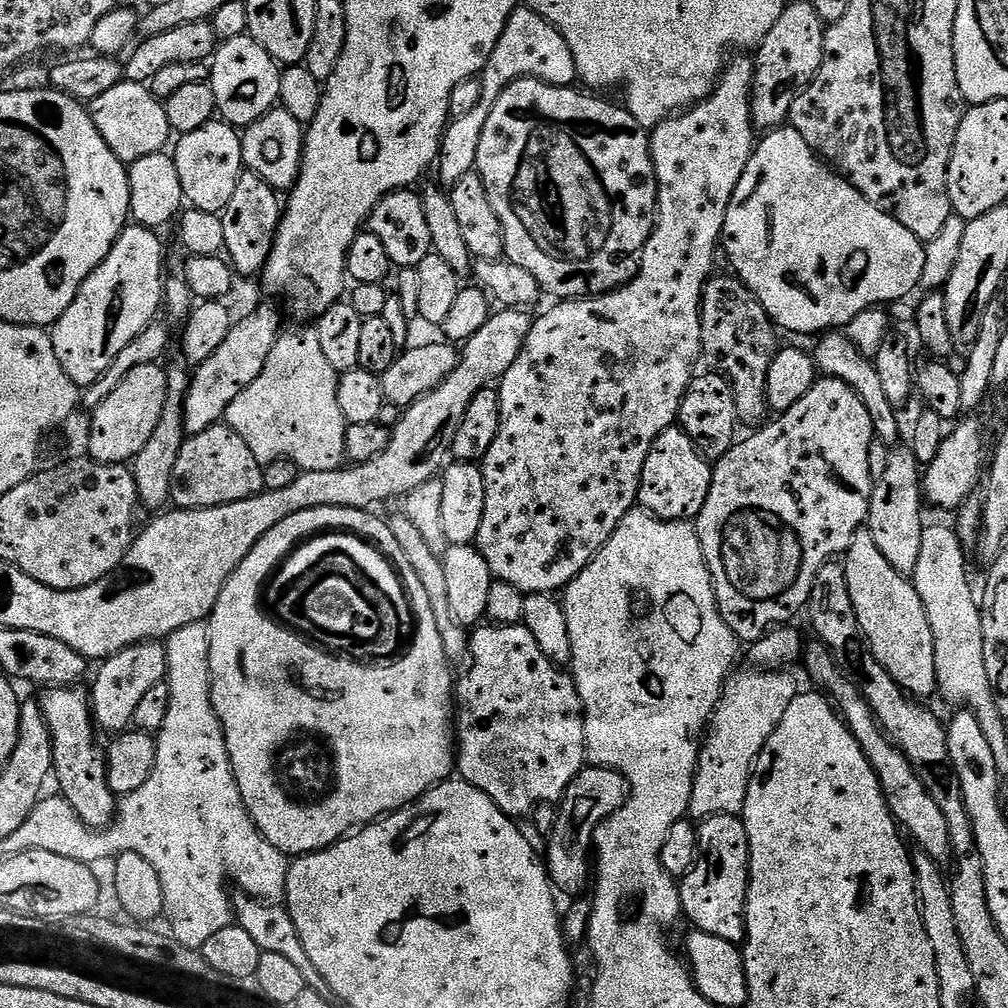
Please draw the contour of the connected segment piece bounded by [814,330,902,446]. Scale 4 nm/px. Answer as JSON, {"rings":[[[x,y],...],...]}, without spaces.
{"rings":[[[833,330],[821,335],[817,340],[820,340],[817,342],[816,348],[814,347],[817,369],[825,377],[846,382],[858,394],[858,398],[862,398],[866,410],[870,410],[870,422],[872,423],[875,439],[881,440],[889,446],[901,443],[900,420],[896,417],[898,408],[897,405],[890,402],[890,398],[886,398],[886,394],[882,391],[882,378],[878,378],[875,363],[869,357],[861,354],[849,342],[847,335],[841,334],[839,331]]]}

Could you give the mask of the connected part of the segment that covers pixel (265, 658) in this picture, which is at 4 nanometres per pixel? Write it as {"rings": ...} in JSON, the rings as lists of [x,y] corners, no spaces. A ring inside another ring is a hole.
{"rings":[[[322,506],[322,507],[321,507],[321,508],[315,508],[315,509],[314,509],[314,510],[298,510],[298,514],[290,514],[290,518],[282,518],[282,522],[278,522],[278,526],[270,526],[270,530],[266,530],[266,534],[262,534],[262,538],[258,538],[258,542],[254,542],[254,550],[250,550],[250,554],[246,554],[246,558],[245,558],[245,559],[244,559],[244,560],[243,560],[243,561],[242,561],[242,562],[241,562],[241,563],[240,563],[240,565],[239,565],[239,566],[238,566],[238,570],[234,570],[234,574],[233,574],[233,575],[232,575],[232,576],[231,576],[231,577],[230,577],[230,578],[229,578],[229,579],[228,579],[228,581],[227,581],[227,582],[226,582],[226,586],[225,586],[225,587],[224,587],[224,589],[223,589],[223,590],[222,590],[222,594],[218,594],[218,602],[217,602],[217,603],[216,603],[216,605],[215,605],[215,606],[214,606],[214,610],[213,610],[213,611],[212,611],[212,614],[211,614],[211,616],[209,616],[209,617],[208,617],[208,619],[207,619],[207,621],[206,621],[206,623],[207,623],[207,626],[208,626],[208,633],[209,633],[209,634],[210,634],[210,662],[209,662],[209,663],[208,663],[208,665],[209,665],[209,666],[210,666],[210,674],[211,674],[211,675],[212,675],[212,701],[213,701],[213,702],[214,702],[214,710],[215,710],[215,711],[216,711],[216,713],[217,713],[217,714],[218,714],[218,718],[219,718],[219,719],[220,719],[220,721],[221,721],[221,722],[222,722],[222,730],[223,730],[223,731],[224,731],[224,737],[225,737],[225,738],[226,738],[226,750],[227,750],[227,751],[228,751],[228,753],[229,753],[229,754],[230,754],[230,762],[231,762],[231,763],[232,763],[232,769],[233,769],[233,770],[234,770],[234,778],[235,778],[235,779],[236,779],[236,781],[237,781],[237,782],[238,782],[238,790],[239,790],[239,791],[240,791],[240,793],[241,793],[241,794],[242,794],[242,798],[243,798],[243,799],[244,799],[244,801],[245,801],[245,802],[246,802],[246,810],[247,810],[247,811],[248,811],[248,813],[249,813],[249,814],[250,814],[250,818],[251,818],[251,819],[252,819],[252,820],[253,820],[253,822],[254,822],[254,823],[255,823],[255,824],[256,824],[256,825],[257,825],[257,826],[258,826],[258,830],[259,830],[259,831],[260,831],[260,833],[261,833],[261,834],[262,834],[262,835],[263,835],[263,836],[264,836],[264,837],[265,837],[265,838],[266,838],[266,842],[270,842],[270,846],[274,846],[274,847],[275,847],[275,848],[276,848],[276,849],[277,849],[277,850],[278,850],[278,851],[279,851],[279,852],[283,852],[283,853],[284,853],[284,855],[285,855],[285,856],[287,856],[287,857],[289,857],[289,858],[295,858],[295,857],[297,857],[297,856],[308,856],[308,855],[309,855],[309,854],[311,854],[311,852],[320,852],[320,851],[322,851],[322,849],[324,849],[324,848],[329,848],[329,846],[331,846],[331,845],[332,845],[332,844],[336,844],[336,843],[337,843],[337,842],[338,842],[338,841],[340,841],[340,840],[342,840],[342,839],[344,839],[344,837],[345,837],[345,836],[347,836],[347,835],[349,835],[349,834],[351,834],[351,833],[353,833],[353,832],[355,832],[355,831],[357,831],[357,830],[359,830],[359,829],[361,829],[361,828],[363,828],[363,827],[364,827],[364,825],[365,825],[365,824],[372,824],[372,823],[374,823],[374,822],[375,822],[375,820],[378,820],[378,819],[380,819],[380,817],[381,817],[381,816],[387,816],[387,815],[388,815],[388,813],[390,813],[390,812],[397,812],[397,810],[398,810],[398,809],[400,809],[400,808],[405,808],[405,806],[407,806],[407,804],[412,804],[412,803],[413,803],[413,802],[414,802],[414,801],[415,801],[415,800],[416,800],[416,799],[418,799],[418,798],[419,798],[419,797],[420,797],[420,796],[425,796],[425,795],[426,795],[426,793],[428,793],[428,792],[429,792],[429,790],[431,790],[431,788],[433,788],[433,786],[434,786],[434,785],[436,785],[436,784],[441,784],[441,783],[442,783],[442,782],[443,782],[443,780],[446,780],[446,779],[449,779],[449,777],[451,777],[451,776],[452,776],[452,775],[453,775],[453,772],[454,772],[454,769],[455,769],[455,768],[456,768],[456,753],[457,753],[457,751],[458,751],[458,748],[457,748],[457,745],[456,745],[456,744],[455,744],[455,743],[454,743],[454,675],[453,675],[453,676],[452,676],[452,672],[451,672],[451,670],[450,670],[450,669],[448,669],[448,667],[450,667],[450,661],[449,661],[449,658],[448,658],[448,655],[447,655],[447,654],[446,654],[446,650],[445,650],[445,649],[444,649],[444,647],[443,647],[443,646],[442,646],[442,637],[440,637],[440,636],[439,636],[439,635],[438,635],[438,625],[436,625],[436,623],[435,623],[435,622],[434,622],[434,610],[430,610],[430,602],[429,602],[429,601],[428,601],[428,600],[427,600],[427,599],[426,599],[426,590],[425,590],[425,589],[424,589],[424,588],[423,588],[423,586],[422,586],[422,581],[421,581],[421,580],[420,580],[420,579],[419,579],[419,578],[418,578],[418,573],[416,573],[416,571],[414,571],[414,569],[413,569],[413,568],[411,568],[411,567],[410,567],[410,562],[409,562],[409,561],[408,561],[408,559],[407,559],[407,558],[406,558],[406,554],[405,554],[405,552],[403,552],[403,551],[402,551],[402,549],[401,549],[401,548],[399,548],[399,546],[398,546],[398,542],[397,542],[397,541],[396,541],[396,540],[395,540],[395,538],[394,538],[394,534],[390,534],[390,526],[389,526],[389,525],[388,525],[388,520],[387,520],[387,519],[384,519],[384,518],[382,518],[382,520],[379,520],[379,518],[378,518],[378,517],[376,517],[376,516],[375,516],[375,514],[374,514],[374,513],[375,513],[375,511],[372,511],[372,510],[365,510],[365,509],[363,509],[363,508],[335,508],[335,507],[334,507],[334,506]],[[336,533],[340,533],[340,542],[342,542],[342,544],[340,544],[340,546],[334,546],[334,548],[330,548],[330,550],[326,550],[326,552],[308,552],[308,558],[306,558],[306,560],[302,560],[302,562],[300,562],[300,566],[294,566],[294,570],[292,570],[292,574],[286,574],[286,570],[278,570],[278,571],[277,571],[277,569],[279,569],[279,567],[280,567],[280,565],[281,565],[281,564],[283,564],[283,563],[284,563],[284,561],[285,561],[285,560],[287,560],[287,559],[288,559],[288,557],[289,557],[289,556],[291,556],[291,555],[292,555],[292,553],[293,553],[293,552],[295,552],[295,551],[296,551],[296,549],[297,549],[297,548],[299,548],[299,547],[300,547],[300,545],[301,545],[301,544],[303,544],[303,543],[305,543],[305,542],[307,542],[307,541],[309,541],[309,540],[311,540],[311,539],[313,539],[313,538],[315,538],[315,537],[317,537],[317,536],[319,536],[319,535],[321,535],[321,534],[336,534]],[[348,534],[355,534],[355,535],[357,535],[357,536],[359,536],[359,537],[361,537],[361,538],[363,538],[363,539],[365,539],[365,540],[367,540],[367,541],[369,541],[369,542],[371,542],[371,543],[372,543],[372,544],[373,544],[373,545],[375,545],[375,547],[376,547],[376,548],[377,548],[377,549],[378,549],[378,551],[379,551],[379,553],[380,553],[380,555],[381,555],[381,556],[383,556],[383,557],[384,557],[384,559],[385,559],[385,560],[387,560],[387,561],[388,561],[388,563],[389,563],[389,564],[391,564],[391,565],[392,565],[392,567],[393,567],[393,568],[395,568],[395,570],[396,570],[396,575],[397,575],[397,576],[399,576],[399,577],[400,577],[400,582],[401,582],[401,584],[403,584],[403,586],[404,586],[404,590],[405,590],[405,593],[406,593],[406,595],[407,595],[407,597],[408,597],[408,603],[409,603],[409,605],[410,605],[410,607],[411,607],[411,609],[412,609],[412,615],[413,615],[413,617],[414,617],[414,620],[415,620],[415,623],[416,623],[416,625],[415,625],[415,628],[416,628],[416,627],[417,627],[417,628],[416,628],[416,641],[414,641],[414,642],[413,642],[413,644],[412,644],[412,649],[410,649],[410,650],[409,650],[409,652],[408,652],[408,653],[406,653],[406,654],[405,654],[405,656],[404,656],[404,657],[402,657],[402,658],[401,658],[401,660],[396,660],[396,661],[394,661],[394,662],[393,662],[393,664],[388,664],[388,665],[386,665],[386,666],[385,666],[385,668],[379,668],[379,666],[378,666],[378,665],[376,665],[376,664],[355,664],[355,662],[354,662],[354,661],[352,661],[352,660],[343,660],[343,658],[342,658],[342,657],[340,657],[340,656],[327,656],[327,654],[326,654],[326,653],[324,653],[324,652],[323,652],[323,650],[322,650],[322,649],[320,649],[320,648],[311,648],[311,646],[310,646],[310,645],[308,645],[308,644],[307,644],[307,642],[306,642],[306,641],[304,641],[304,640],[303,640],[303,638],[302,638],[302,637],[300,637],[300,636],[295,636],[295,634],[294,634],[294,633],[292,633],[292,632],[291,632],[291,630],[290,630],[290,629],[288,629],[288,628],[283,628],[283,626],[282,626],[282,625],[280,625],[280,624],[275,624],[275,622],[274,622],[274,621],[272,621],[272,620],[271,620],[271,618],[270,618],[270,617],[268,617],[268,616],[264,616],[264,612],[263,612],[263,610],[262,610],[262,609],[260,609],[260,591],[262,591],[262,590],[263,590],[263,588],[264,588],[264,583],[265,583],[265,586],[266,586],[266,585],[267,585],[267,584],[268,584],[268,583],[269,583],[269,580],[270,580],[270,577],[271,577],[271,576],[272,576],[272,575],[273,575],[273,573],[275,573],[275,572],[276,572],[276,571],[277,571],[277,572],[276,572],[276,573],[275,573],[275,575],[276,575],[276,576],[277,576],[277,577],[278,577],[278,582],[270,582],[270,587],[269,587],[269,588],[268,588],[268,590],[269,590],[269,592],[268,592],[268,600],[269,600],[269,602],[270,602],[270,603],[272,603],[272,608],[273,608],[273,610],[274,610],[274,611],[276,611],[276,616],[277,616],[277,618],[278,618],[278,619],[280,619],[280,620],[281,620],[281,622],[282,622],[282,623],[284,623],[284,624],[289,624],[289,626],[290,626],[290,627],[292,627],[292,628],[297,628],[297,630],[298,630],[298,631],[300,631],[300,632],[305,632],[305,634],[306,634],[306,635],[308,635],[308,636],[309,636],[309,638],[310,638],[310,639],[312,639],[312,640],[317,640],[317,642],[318,642],[318,643],[320,643],[320,644],[325,644],[325,646],[326,646],[326,647],[328,647],[328,648],[333,648],[333,650],[334,650],[334,651],[336,651],[336,652],[345,652],[345,654],[346,654],[346,655],[348,655],[348,656],[392,656],[392,655],[394,655],[394,654],[395,654],[395,652],[396,652],[396,651],[398,651],[398,650],[399,650],[399,648],[400,648],[400,639],[402,639],[402,638],[403,638],[403,636],[404,636],[404,635],[406,635],[406,634],[407,634],[407,632],[408,632],[408,631],[412,631],[412,630],[413,630],[413,628],[414,628],[414,620],[404,620],[404,616],[402,616],[402,614],[400,614],[400,608],[398,608],[398,602],[394,602],[394,598],[392,598],[392,596],[390,596],[390,594],[388,594],[388,592],[386,592],[386,590],[384,590],[384,588],[382,588],[382,586],[380,586],[380,584],[378,584],[378,582],[376,582],[376,580],[374,580],[374,578],[372,578],[372,574],[370,574],[370,572],[368,572],[368,570],[366,570],[366,566],[364,566],[364,564],[362,564],[362,562],[356,562],[356,558],[354,558],[354,556],[350,556],[350,552],[348,552],[348,546],[346,546],[346,544],[344,544],[344,542],[348,542]]]}

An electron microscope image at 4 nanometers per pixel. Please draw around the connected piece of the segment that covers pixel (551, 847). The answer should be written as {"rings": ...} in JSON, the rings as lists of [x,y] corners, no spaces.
{"rings":[[[586,766],[570,782],[558,802],[558,822],[554,834],[547,837],[546,867],[549,877],[561,893],[580,892],[590,884],[590,853],[594,848],[596,827],[607,820],[628,799],[628,784],[624,776],[609,768]]]}

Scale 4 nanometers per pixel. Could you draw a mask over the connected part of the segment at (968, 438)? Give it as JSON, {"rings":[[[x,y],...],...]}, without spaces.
{"rings":[[[964,418],[955,425],[956,429],[949,431],[942,442],[942,450],[938,450],[938,455],[934,457],[934,462],[930,462],[922,472],[922,487],[924,489],[924,498],[929,505],[931,503],[936,508],[959,509],[972,495],[972,490],[977,489],[981,481],[982,473],[986,468],[986,448],[984,452],[984,432],[980,429],[980,424],[976,418]]]}

